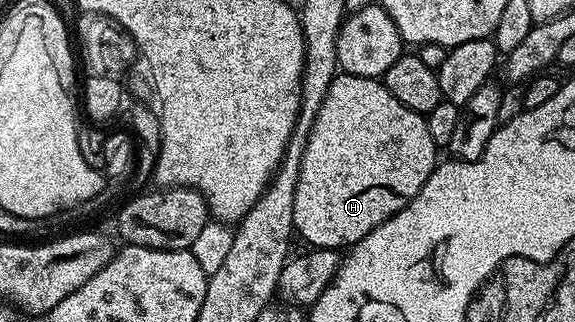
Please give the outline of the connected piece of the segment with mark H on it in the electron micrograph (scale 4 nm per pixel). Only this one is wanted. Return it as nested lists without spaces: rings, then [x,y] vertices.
[[[337,74],[336,80],[326,89],[326,97],[322,100],[322,107],[318,109],[318,117],[314,117],[314,127],[310,129],[310,137],[306,141],[306,149],[302,153],[302,167],[298,173],[298,183],[294,189],[294,213],[292,226],[295,234],[305,239],[309,248],[330,247],[333,249],[347,249],[362,241],[366,233],[378,229],[382,221],[394,217],[410,200],[426,185],[426,177],[435,169],[438,162],[438,149],[434,145],[434,137],[430,137],[430,129],[425,116],[418,114],[414,109],[406,109],[390,89],[386,89],[380,79],[367,79],[357,75]]]

